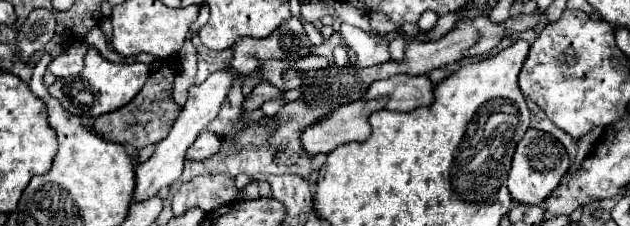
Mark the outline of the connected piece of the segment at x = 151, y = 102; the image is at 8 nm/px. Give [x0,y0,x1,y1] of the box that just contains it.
[90,71,182,149]

